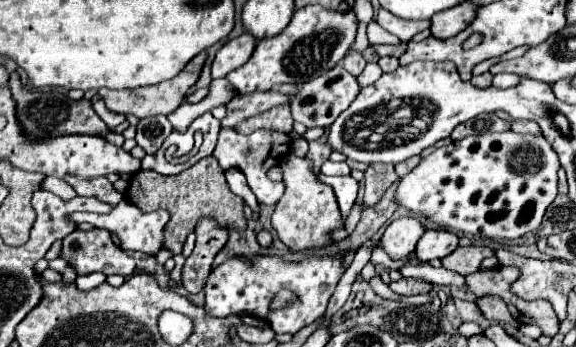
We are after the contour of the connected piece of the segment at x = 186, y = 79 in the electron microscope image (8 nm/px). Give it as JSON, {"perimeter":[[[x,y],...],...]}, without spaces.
{"perimeter":[[[199,53],[197,57],[193,57],[179,75],[175,75],[169,81],[157,83],[157,85],[147,85],[147,87],[137,87],[137,89],[121,89],[121,91],[113,91],[113,89],[99,89],[99,97],[105,99],[105,107],[113,113],[121,113],[121,115],[135,115],[139,119],[151,117],[151,115],[169,115],[173,113],[185,99],[187,89],[197,81],[201,67],[205,61],[205,53]]]}

